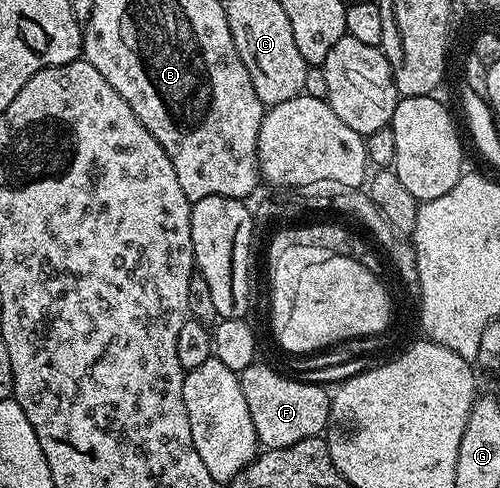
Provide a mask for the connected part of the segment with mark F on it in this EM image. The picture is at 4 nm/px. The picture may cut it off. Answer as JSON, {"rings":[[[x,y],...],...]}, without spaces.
{"rings":[[[263,362],[248,366],[238,381],[244,390],[244,402],[248,402],[248,414],[252,414],[252,426],[256,426],[256,438],[263,449],[296,446],[304,438],[322,436],[330,422],[331,393],[323,385],[300,382],[293,375],[281,376]]]}

